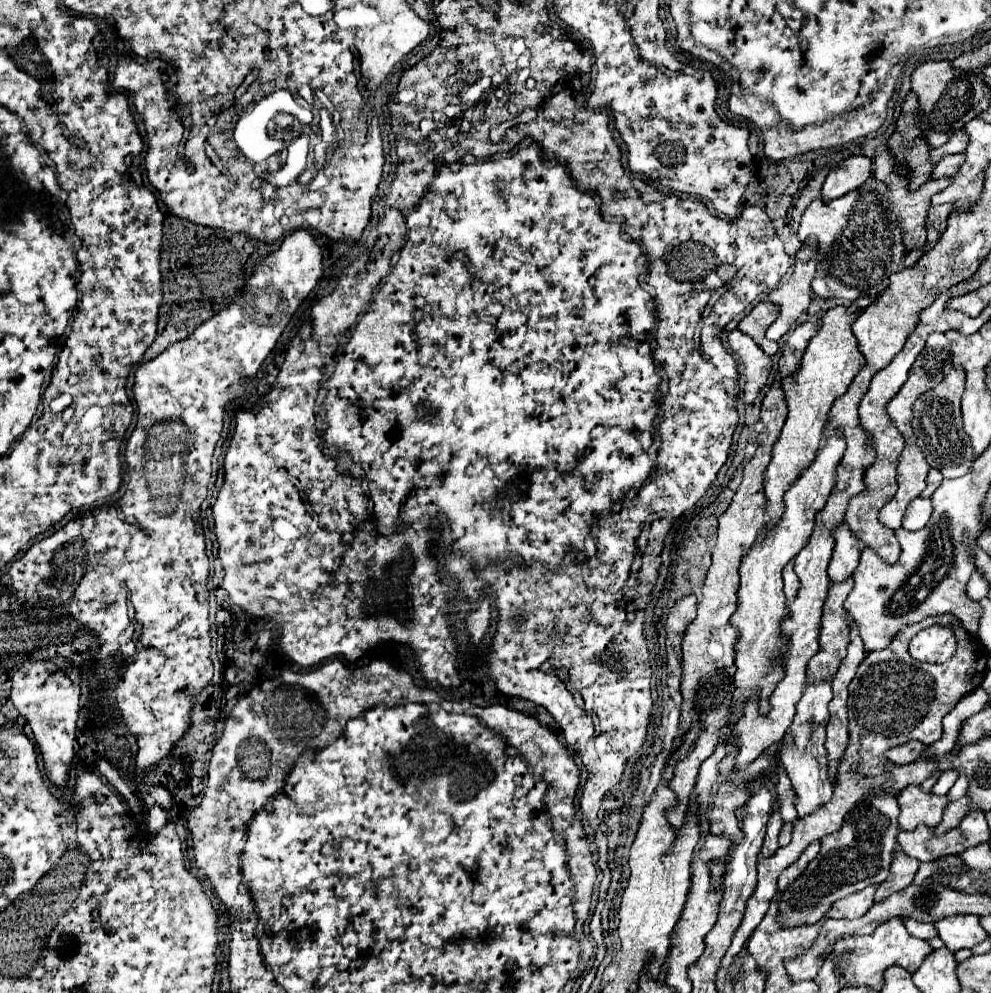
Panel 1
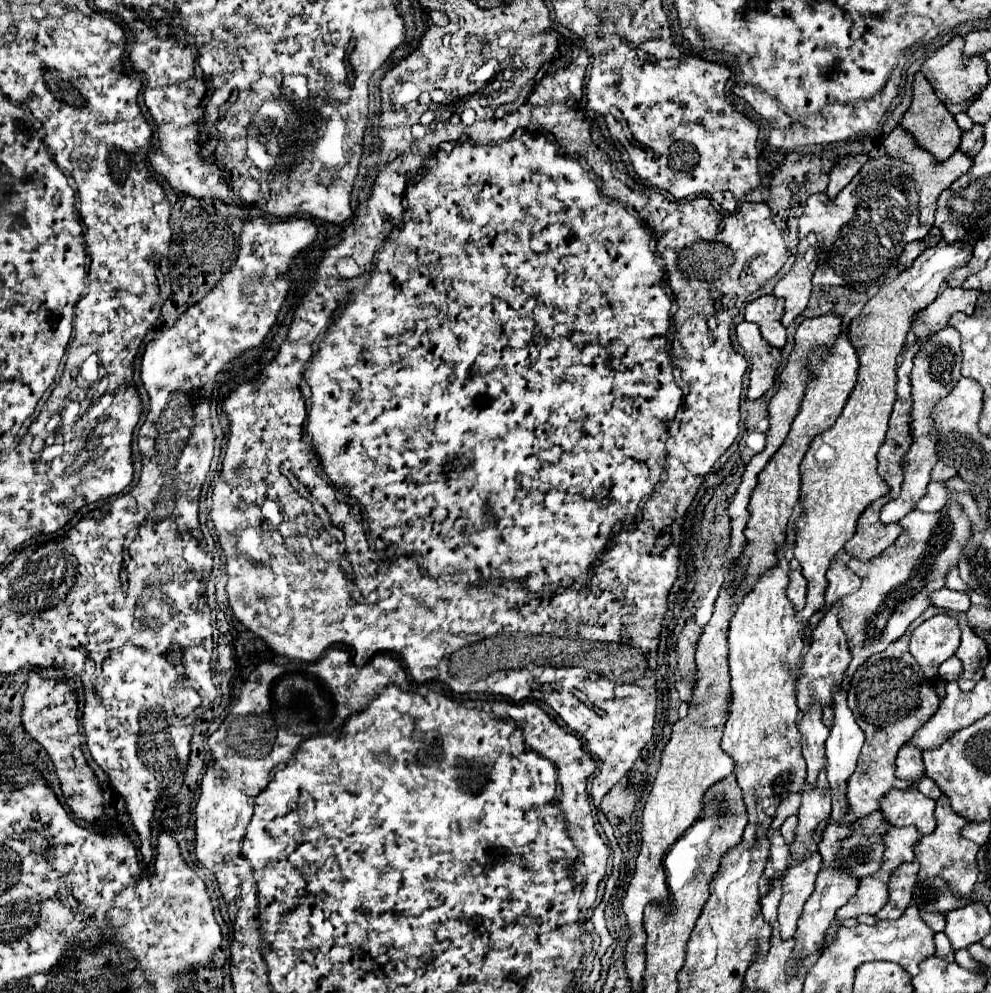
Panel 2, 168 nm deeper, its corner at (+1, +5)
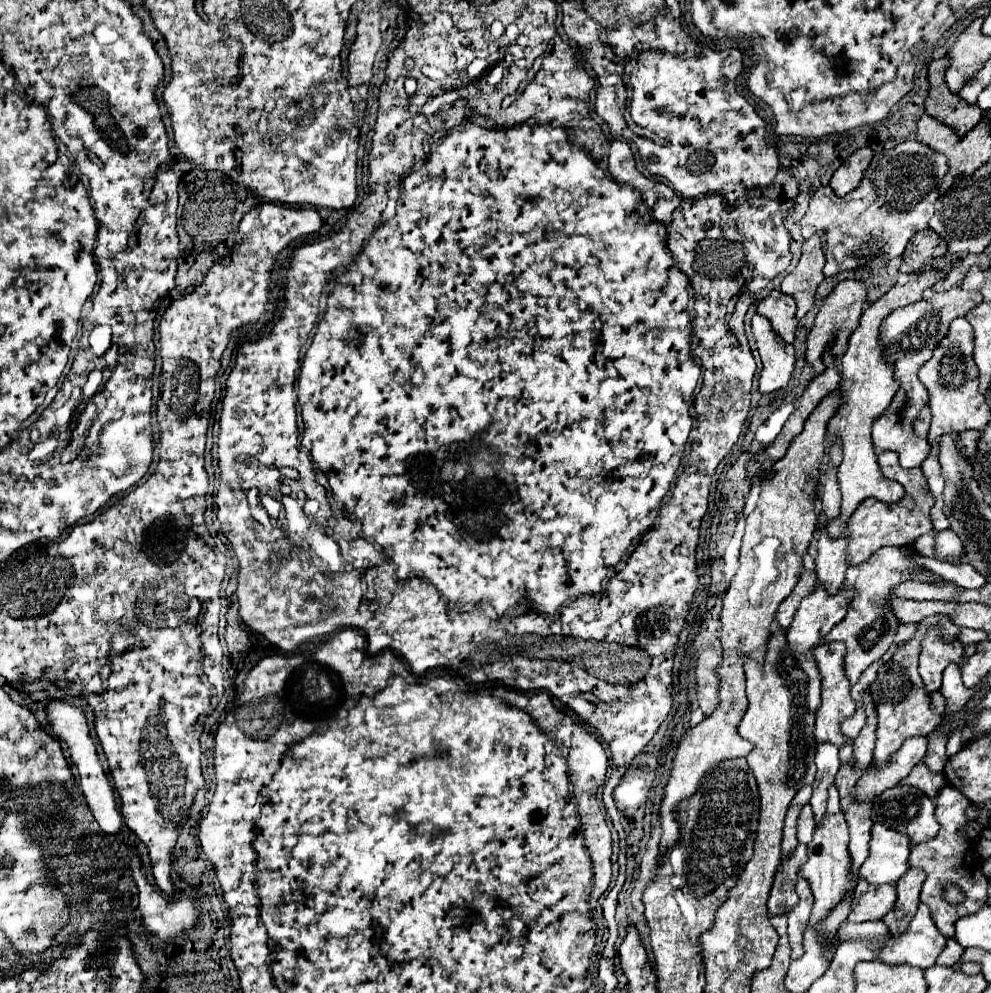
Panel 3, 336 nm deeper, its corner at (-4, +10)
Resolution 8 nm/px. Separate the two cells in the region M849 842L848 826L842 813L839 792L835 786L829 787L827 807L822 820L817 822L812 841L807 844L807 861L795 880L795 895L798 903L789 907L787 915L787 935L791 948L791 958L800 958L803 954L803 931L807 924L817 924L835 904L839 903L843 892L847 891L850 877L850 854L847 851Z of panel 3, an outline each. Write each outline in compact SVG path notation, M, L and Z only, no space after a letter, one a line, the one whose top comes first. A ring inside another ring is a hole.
M835 786L829 787L827 797L827 807L822 820L817 822L813 833L812 841L807 844L807 861L799 871L812 890L814 905L809 917L809 924L817 924L835 904L839 903L843 892L847 891L850 877L850 854L847 851L849 842L848 826L842 813L839 800L839 792Z
M798 874L795 880L795 895L798 897L798 903L789 907L787 915L787 935L791 948L791 958L800 958L803 954L803 931L809 924L809 917L814 905L810 883Z

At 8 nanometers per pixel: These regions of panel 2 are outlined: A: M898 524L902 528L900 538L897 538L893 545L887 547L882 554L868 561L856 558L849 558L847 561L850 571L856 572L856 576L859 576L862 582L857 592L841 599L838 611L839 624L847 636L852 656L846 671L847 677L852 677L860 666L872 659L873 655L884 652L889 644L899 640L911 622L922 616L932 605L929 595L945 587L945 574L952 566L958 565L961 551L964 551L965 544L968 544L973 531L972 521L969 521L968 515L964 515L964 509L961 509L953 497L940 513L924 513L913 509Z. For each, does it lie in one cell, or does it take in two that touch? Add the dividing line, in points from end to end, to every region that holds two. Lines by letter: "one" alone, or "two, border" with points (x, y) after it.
A: one

